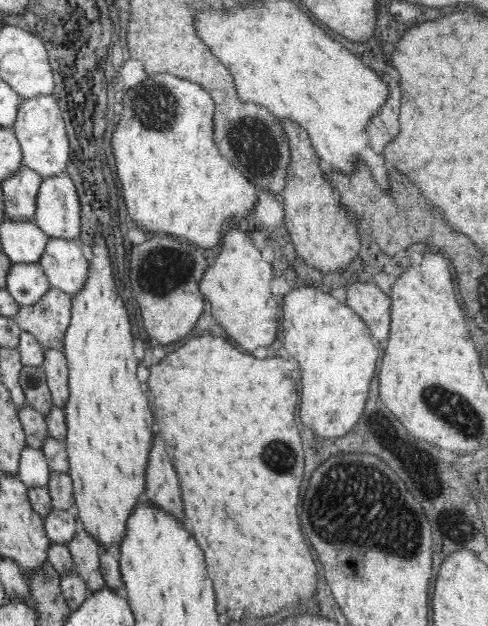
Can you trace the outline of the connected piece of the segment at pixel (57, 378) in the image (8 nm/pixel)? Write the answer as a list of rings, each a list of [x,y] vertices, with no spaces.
[[[44,349],[44,362],[41,366],[46,371],[52,403],[61,408],[69,401],[68,363],[66,361],[67,358],[62,350]]]

